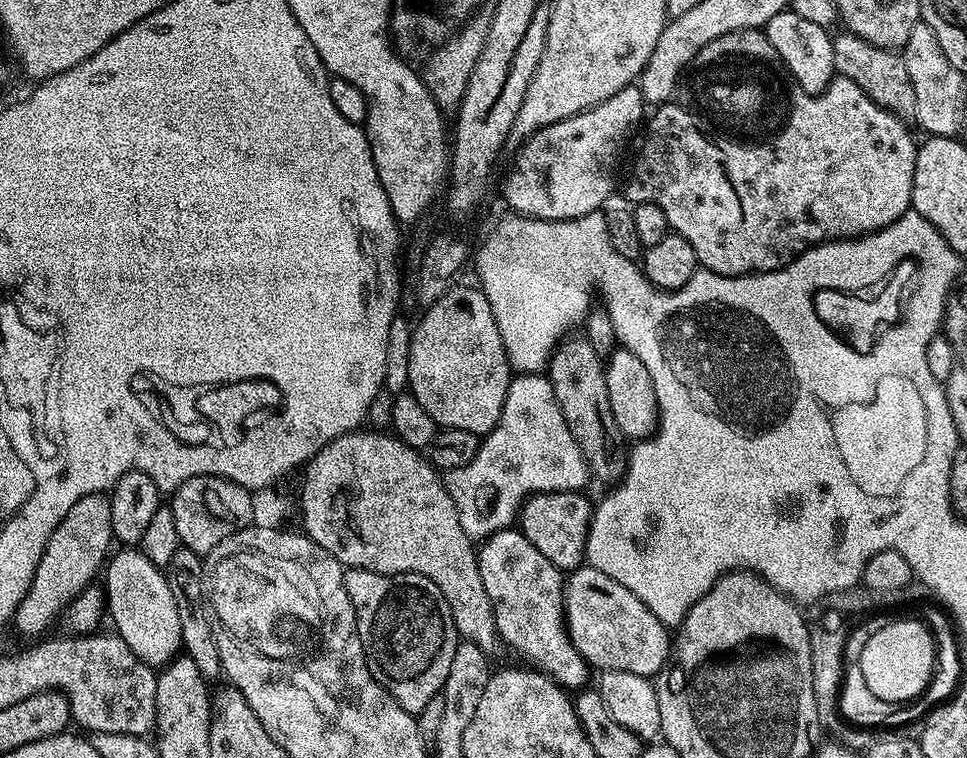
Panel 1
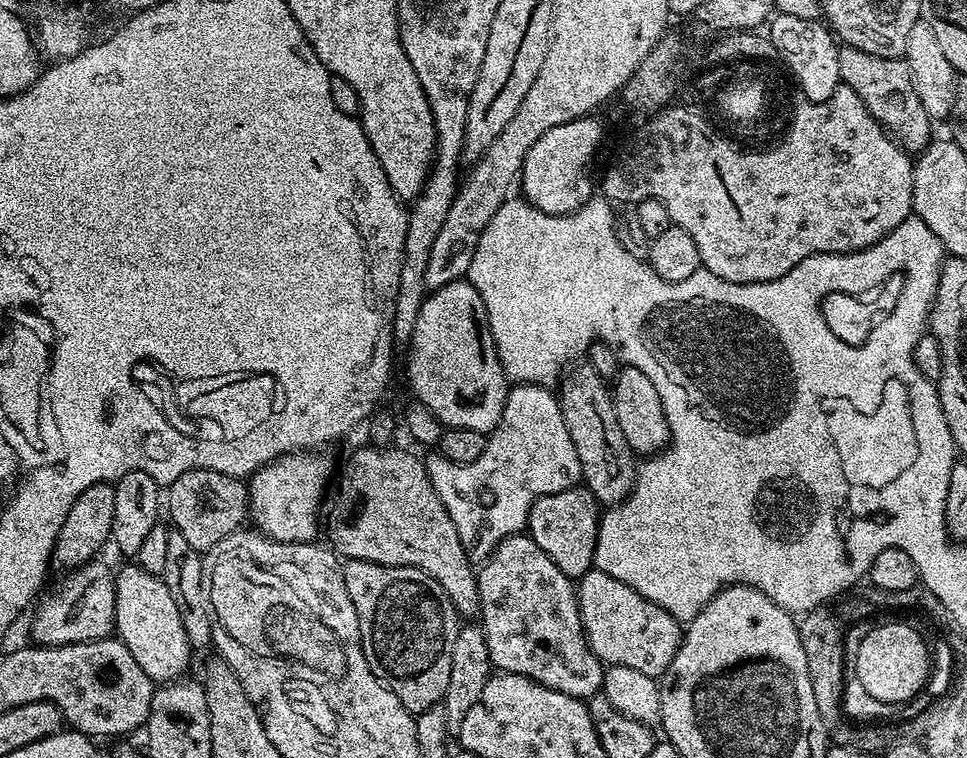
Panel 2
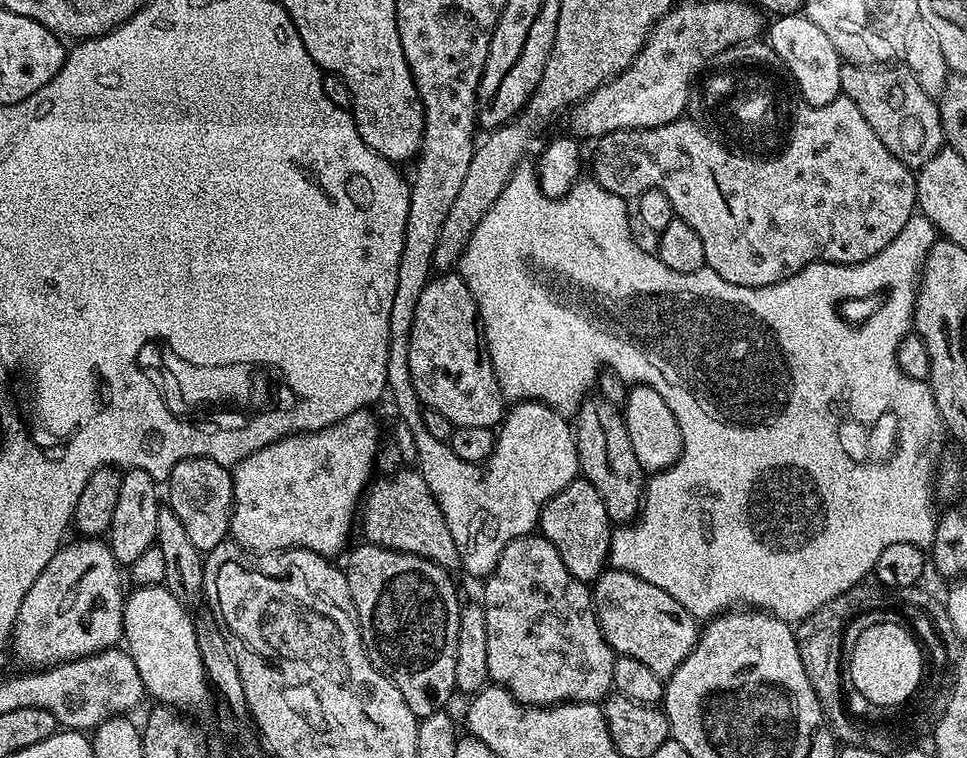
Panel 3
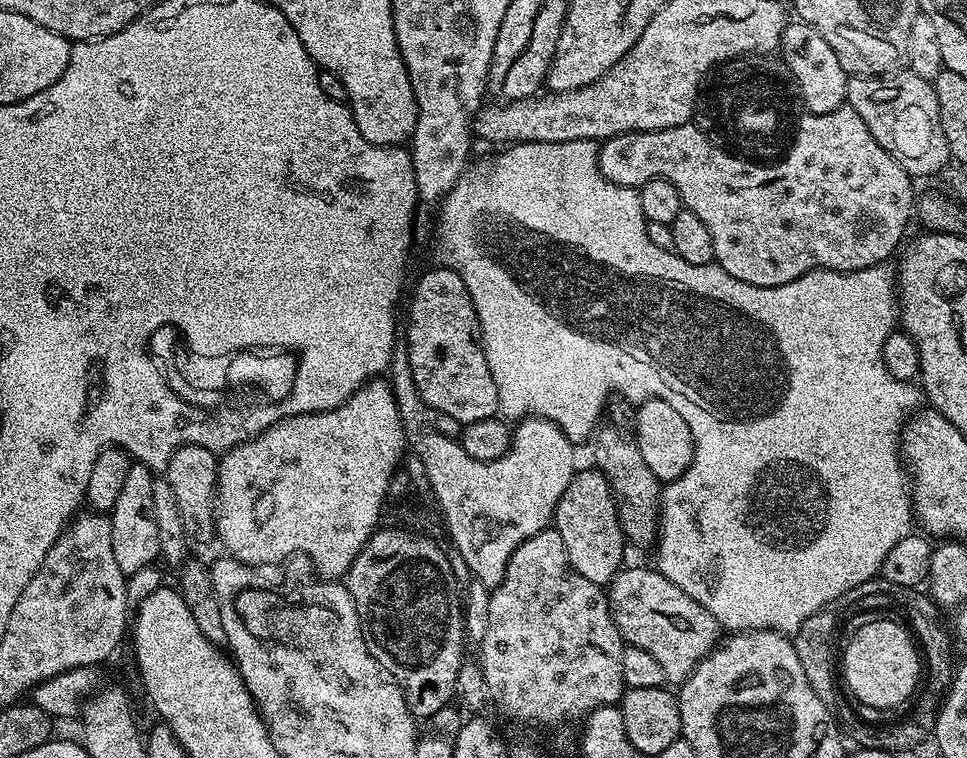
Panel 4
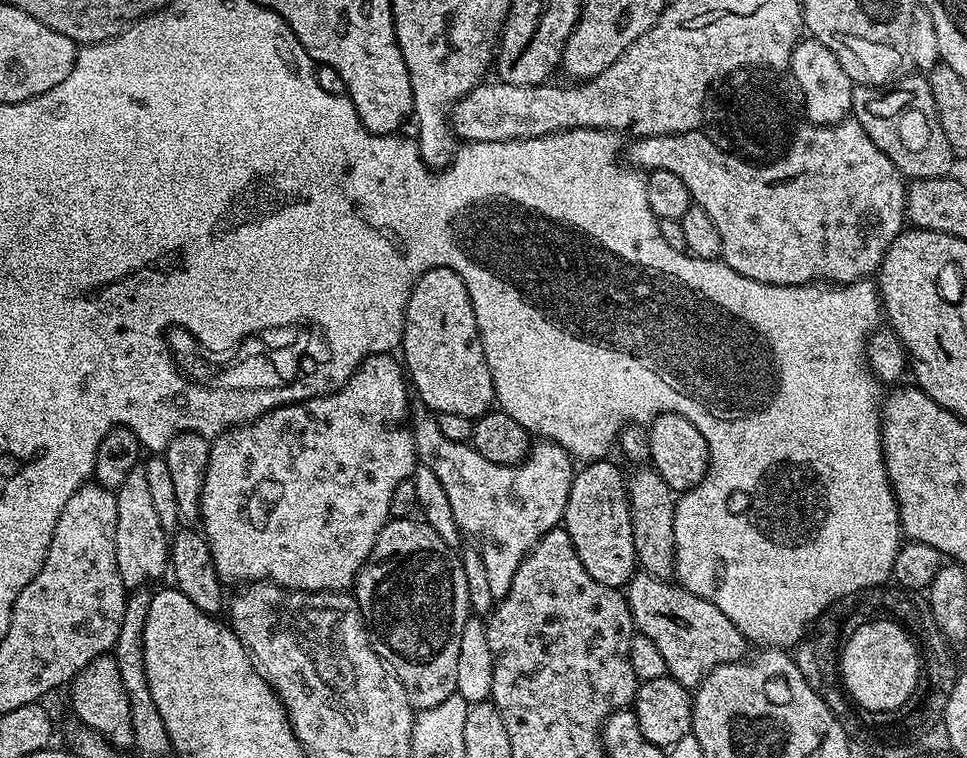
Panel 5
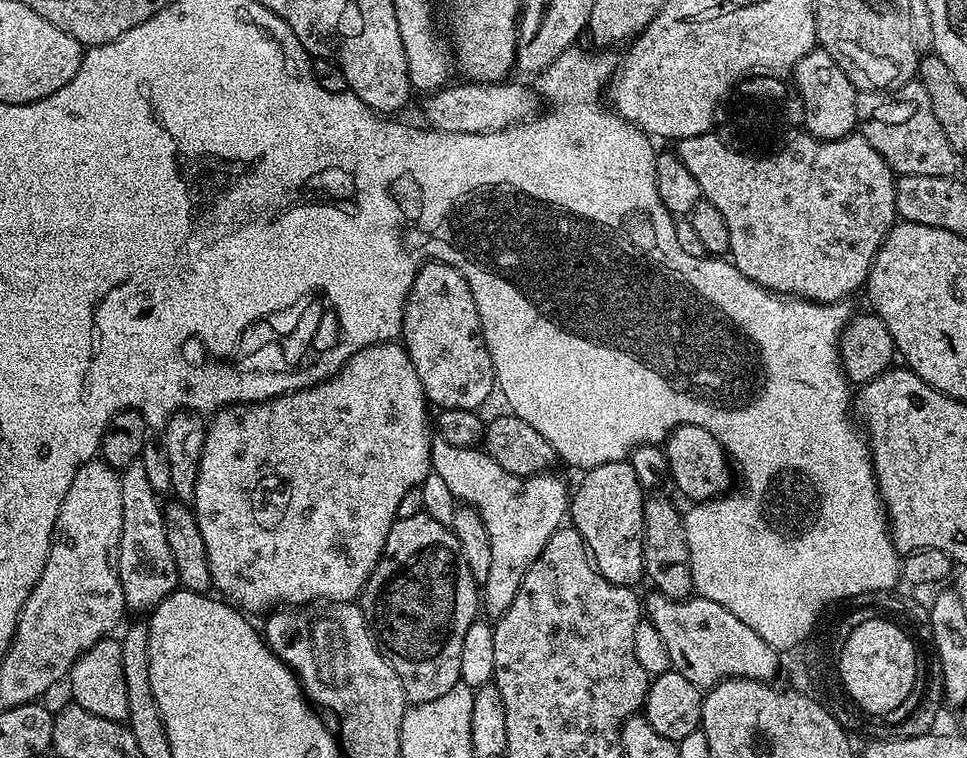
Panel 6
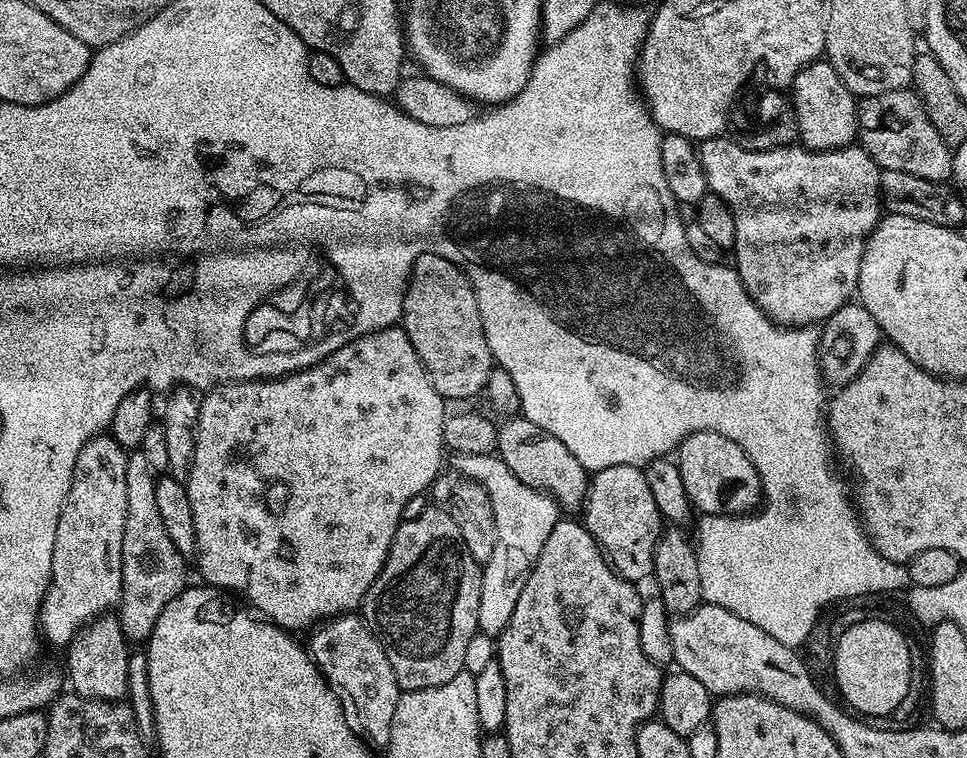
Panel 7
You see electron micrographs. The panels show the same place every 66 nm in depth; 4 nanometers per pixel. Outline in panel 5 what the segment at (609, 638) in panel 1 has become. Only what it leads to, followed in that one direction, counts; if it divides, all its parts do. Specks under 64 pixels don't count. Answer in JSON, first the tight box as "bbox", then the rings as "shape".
{"bbox":[626,574,749,689],"shape":[[[637,574],[626,585],[626,599],[635,631],[658,646],[662,658],[666,658],[668,675],[683,688],[695,689],[710,670],[745,659],[749,651],[749,641],[744,639],[738,626],[714,606],[714,602],[698,598],[698,594],[687,592],[679,583]]]}

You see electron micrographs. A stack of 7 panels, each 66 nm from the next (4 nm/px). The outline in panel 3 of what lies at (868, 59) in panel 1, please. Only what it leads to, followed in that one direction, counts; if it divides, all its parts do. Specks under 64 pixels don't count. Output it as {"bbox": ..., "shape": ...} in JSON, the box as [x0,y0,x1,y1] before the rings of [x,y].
{"bbox":[840,63,945,170],"shape":[[[841,63],[840,90],[862,110],[862,118],[882,138],[882,146],[907,168],[919,170],[945,147],[940,105],[918,86],[918,78],[906,66]]]}

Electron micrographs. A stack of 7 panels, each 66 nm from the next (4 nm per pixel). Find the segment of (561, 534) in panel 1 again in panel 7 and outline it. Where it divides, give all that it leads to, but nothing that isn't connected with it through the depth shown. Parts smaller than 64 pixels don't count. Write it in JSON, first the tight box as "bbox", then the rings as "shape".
{"bbox":[583,464,662,581],"shape":[[[606,464],[593,471],[584,495],[583,512],[585,530],[596,539],[596,545],[604,553],[604,559],[615,568],[618,575],[623,580],[647,581],[652,575],[652,552],[662,531],[662,517],[654,502],[654,494],[650,494],[650,482],[646,482],[644,468],[634,464]]]}

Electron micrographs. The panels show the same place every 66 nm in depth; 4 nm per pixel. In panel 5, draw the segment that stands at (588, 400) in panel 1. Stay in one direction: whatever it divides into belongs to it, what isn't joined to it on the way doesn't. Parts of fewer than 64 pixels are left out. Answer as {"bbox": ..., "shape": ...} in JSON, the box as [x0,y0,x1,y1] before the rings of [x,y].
{"bbox":[627,466,677,581],"shape":[[[640,466],[633,476],[627,477],[630,522],[634,534],[636,563],[647,575],[671,581],[676,570],[676,547],[674,546],[674,514],[677,497],[670,486],[651,466]]]}

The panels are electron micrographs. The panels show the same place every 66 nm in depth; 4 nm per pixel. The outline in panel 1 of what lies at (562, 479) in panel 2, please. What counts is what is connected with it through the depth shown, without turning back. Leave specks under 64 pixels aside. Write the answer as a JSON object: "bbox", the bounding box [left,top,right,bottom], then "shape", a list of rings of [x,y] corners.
{"bbox":[443,374,590,542],"shape":[[[544,374],[513,375],[506,390],[502,414],[494,430],[481,439],[474,462],[443,477],[450,498],[454,498],[458,522],[462,522],[462,530],[466,530],[466,534],[474,542],[483,542],[502,529],[513,527],[529,496],[536,496],[539,492],[579,492],[585,487],[583,484],[587,480],[590,480],[588,464],[584,461],[574,434],[570,434],[570,426],[566,426],[566,418],[562,418],[562,410],[554,398],[552,383]]]}

